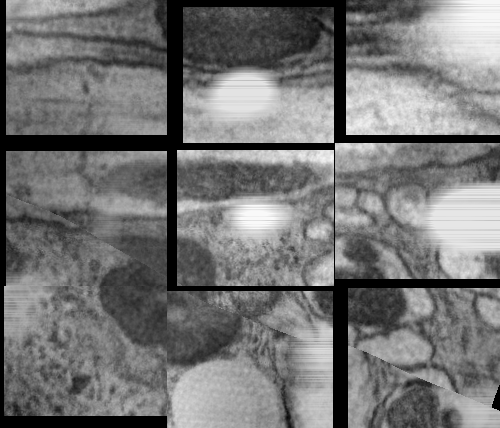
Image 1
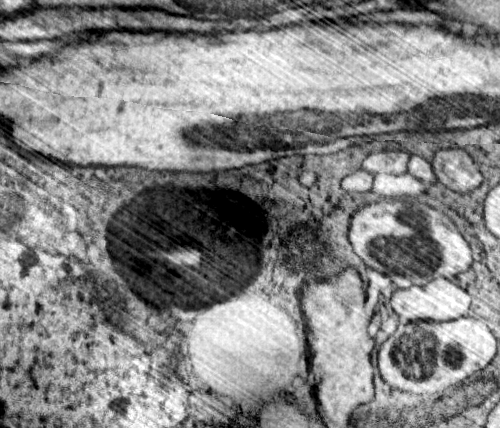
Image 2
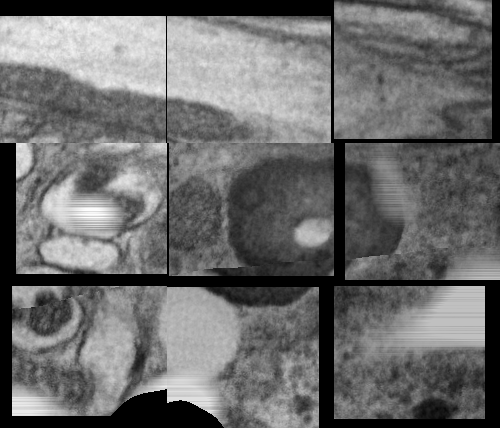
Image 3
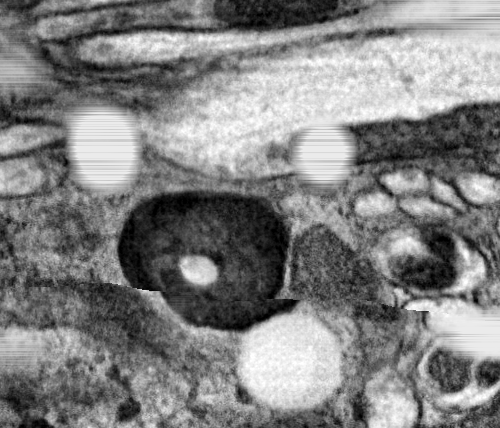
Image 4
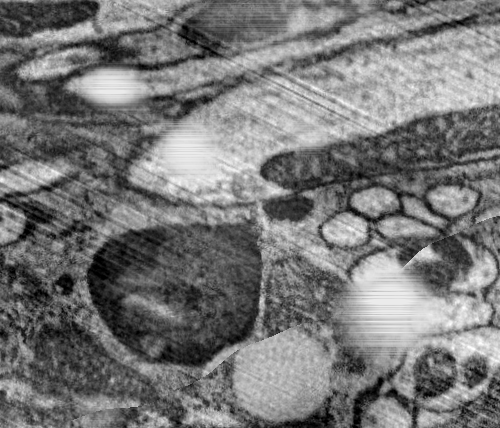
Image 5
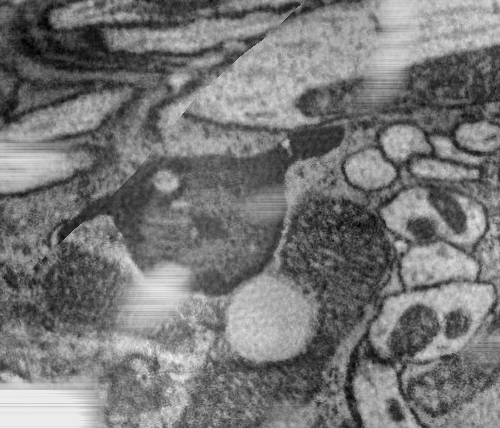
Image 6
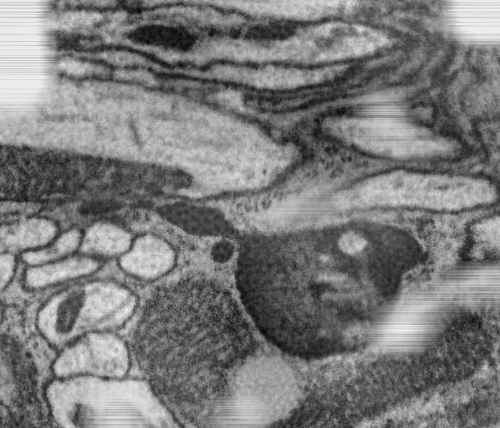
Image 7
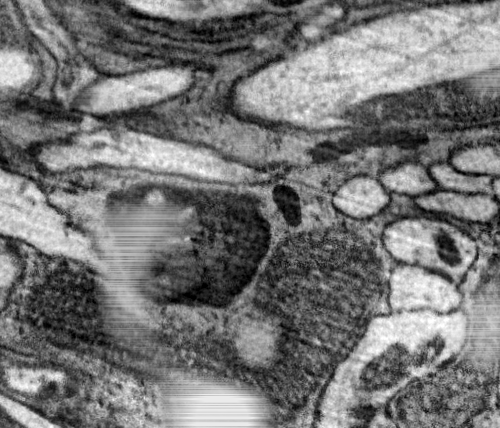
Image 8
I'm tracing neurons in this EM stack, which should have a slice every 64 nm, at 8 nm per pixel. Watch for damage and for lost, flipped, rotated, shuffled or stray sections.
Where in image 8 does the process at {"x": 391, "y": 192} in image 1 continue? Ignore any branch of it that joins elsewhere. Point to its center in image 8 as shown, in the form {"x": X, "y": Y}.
{"x": 499, "y": 160}

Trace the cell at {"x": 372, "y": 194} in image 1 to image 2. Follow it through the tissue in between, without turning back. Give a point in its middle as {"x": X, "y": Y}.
{"x": 418, "y": 167}

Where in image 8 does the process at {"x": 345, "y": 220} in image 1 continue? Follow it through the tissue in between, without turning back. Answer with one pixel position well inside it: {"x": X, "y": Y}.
{"x": 474, "y": 208}

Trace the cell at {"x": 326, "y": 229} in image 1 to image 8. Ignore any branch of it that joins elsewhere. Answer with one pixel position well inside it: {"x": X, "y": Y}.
{"x": 361, "y": 198}

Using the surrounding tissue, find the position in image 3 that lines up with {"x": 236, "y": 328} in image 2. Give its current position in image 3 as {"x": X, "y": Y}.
{"x": 198, "y": 316}

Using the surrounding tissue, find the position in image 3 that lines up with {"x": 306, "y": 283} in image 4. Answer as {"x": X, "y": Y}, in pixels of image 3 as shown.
{"x": 204, "y": 236}

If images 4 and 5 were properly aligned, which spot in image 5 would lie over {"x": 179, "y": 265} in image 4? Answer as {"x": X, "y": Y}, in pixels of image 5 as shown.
{"x": 153, "y": 301}

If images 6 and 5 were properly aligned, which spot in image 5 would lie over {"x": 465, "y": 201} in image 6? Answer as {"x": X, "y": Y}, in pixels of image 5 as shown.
{"x": 476, "y": 250}

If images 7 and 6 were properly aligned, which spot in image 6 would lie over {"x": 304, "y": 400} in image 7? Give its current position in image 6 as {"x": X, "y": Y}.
{"x": 231, "y": 332}

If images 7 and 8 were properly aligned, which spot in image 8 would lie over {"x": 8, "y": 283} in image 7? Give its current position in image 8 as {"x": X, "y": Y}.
{"x": 499, "y": 206}

